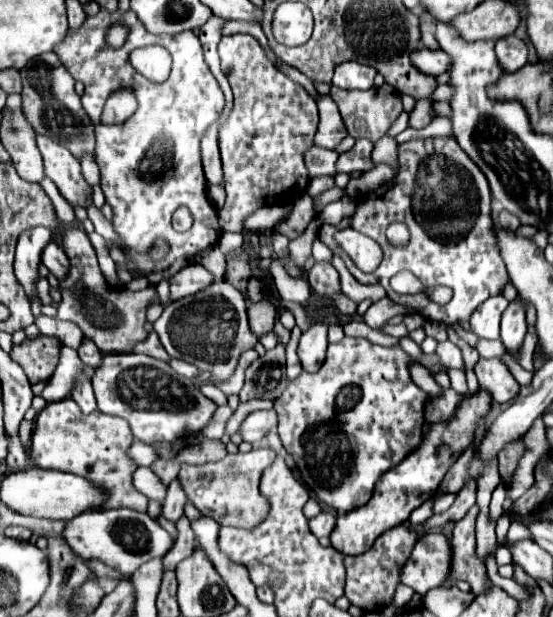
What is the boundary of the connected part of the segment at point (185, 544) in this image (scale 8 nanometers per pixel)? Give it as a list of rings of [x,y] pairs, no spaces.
[[[183,515],[179,521],[177,521],[177,529],[179,529],[179,537],[173,545],[173,549],[163,557],[163,571],[175,571],[177,563],[183,561],[185,557],[193,555],[195,551],[195,537],[193,537],[193,531],[189,527],[189,519]]]

